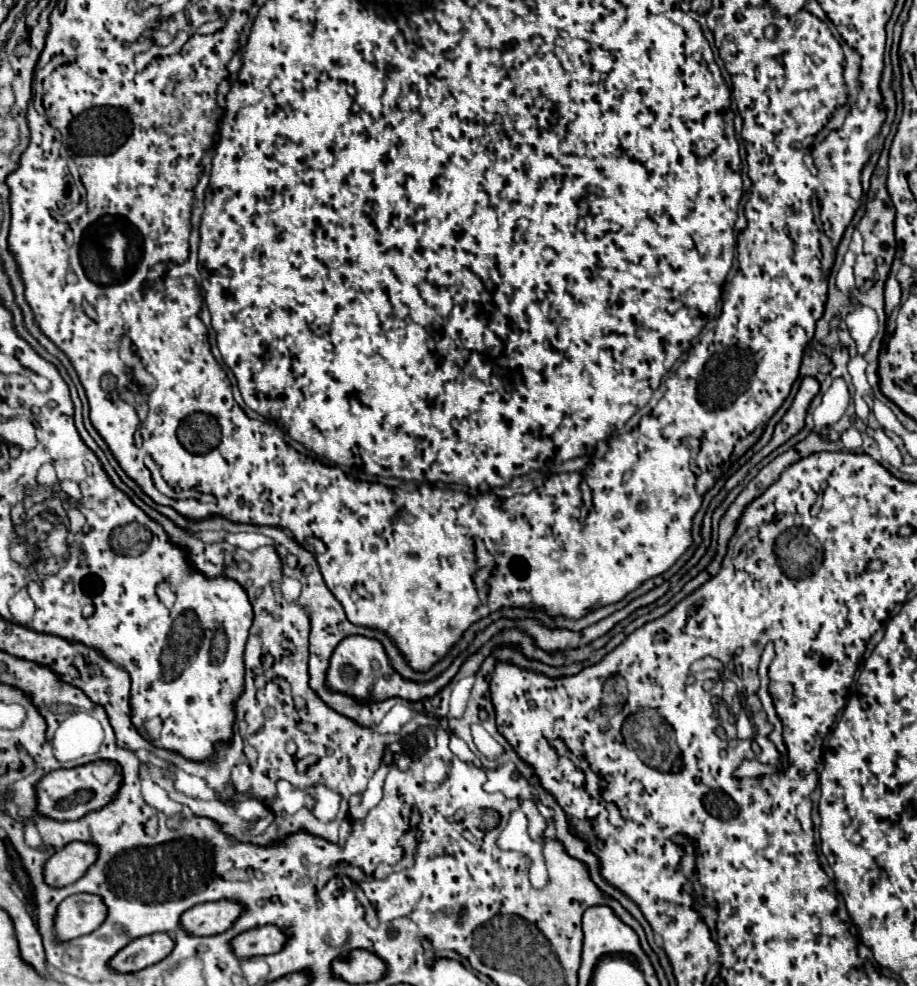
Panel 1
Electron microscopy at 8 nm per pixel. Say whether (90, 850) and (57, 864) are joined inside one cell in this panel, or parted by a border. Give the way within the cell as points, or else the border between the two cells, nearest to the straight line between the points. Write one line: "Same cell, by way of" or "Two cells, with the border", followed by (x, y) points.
Same cell, by way of (70, 857)

